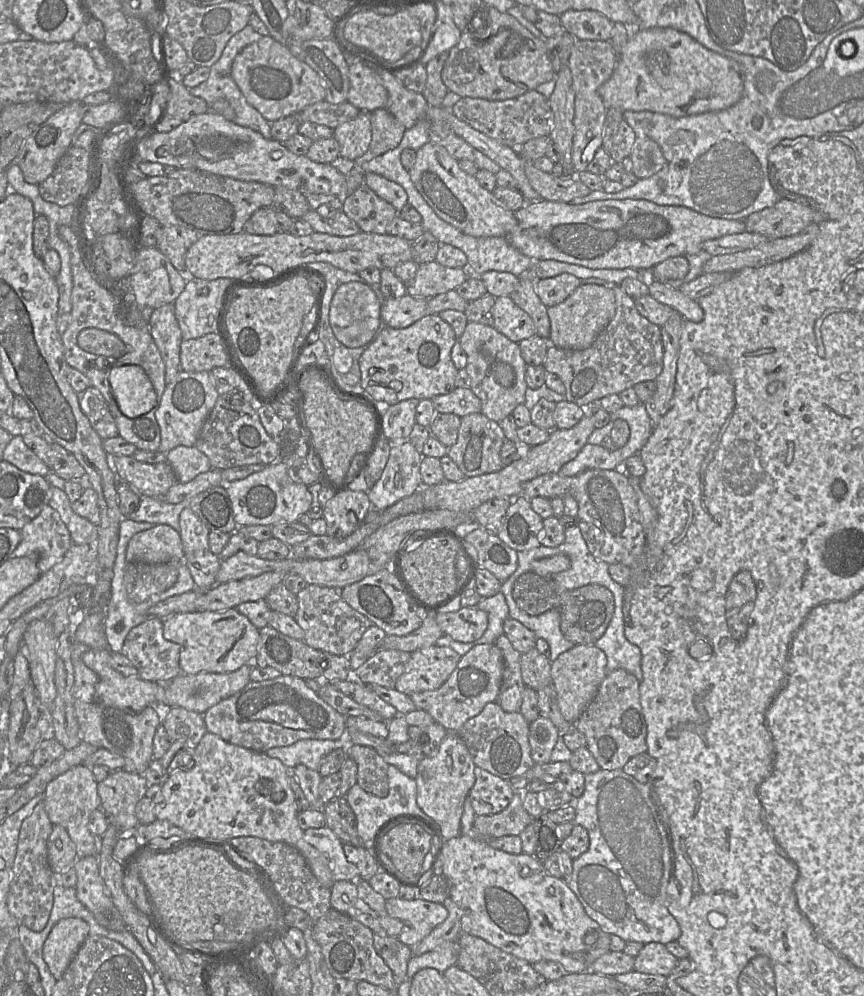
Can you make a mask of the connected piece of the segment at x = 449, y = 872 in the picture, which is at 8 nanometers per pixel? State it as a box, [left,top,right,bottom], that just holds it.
[437,835,610,973]

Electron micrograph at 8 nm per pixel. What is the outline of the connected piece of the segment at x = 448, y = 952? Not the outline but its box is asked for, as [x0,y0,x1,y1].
[407,940,459,979]

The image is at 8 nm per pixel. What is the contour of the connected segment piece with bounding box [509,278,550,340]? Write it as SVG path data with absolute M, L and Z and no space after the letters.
M520 278L518 285L509 297L524 310L533 320L536 335L549 340L550 319L547 308L535 291L535 280L531 278Z

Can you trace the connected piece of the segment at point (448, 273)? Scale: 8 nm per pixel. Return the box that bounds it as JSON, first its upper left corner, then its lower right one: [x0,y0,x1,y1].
[406,260,470,299]

